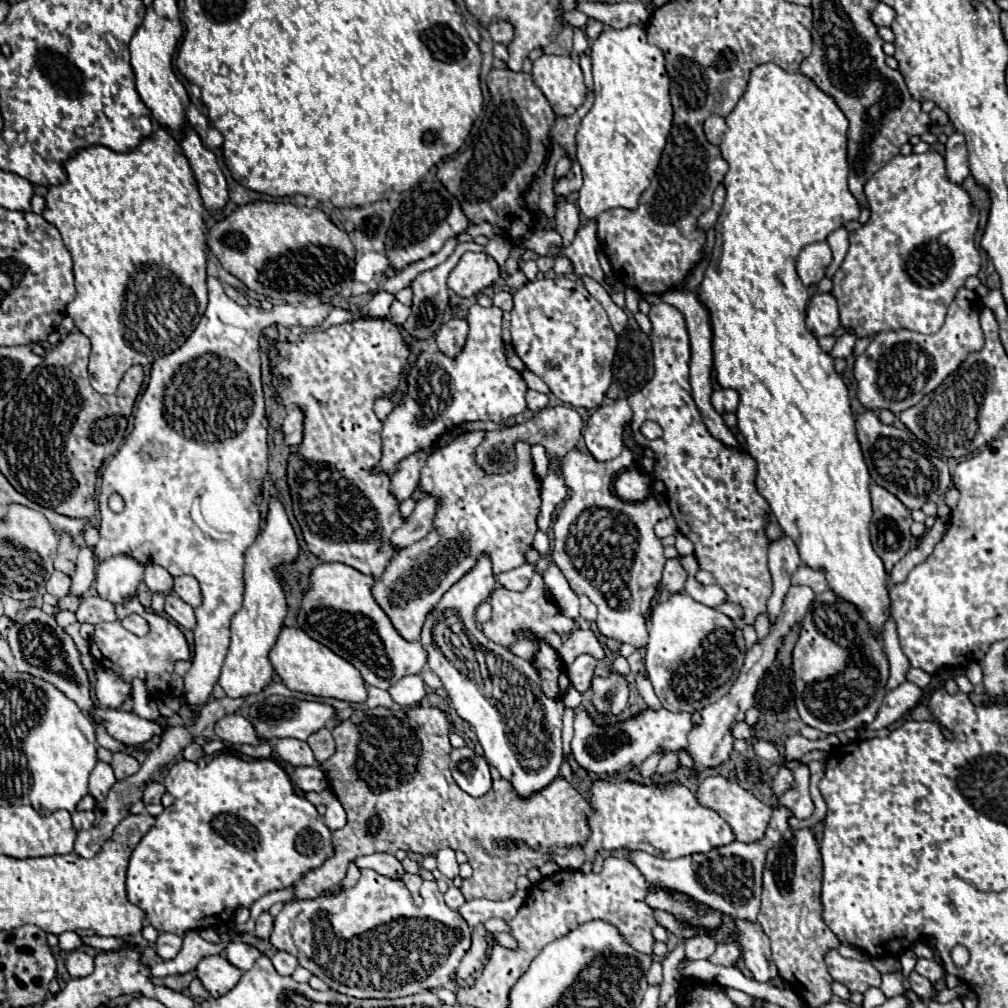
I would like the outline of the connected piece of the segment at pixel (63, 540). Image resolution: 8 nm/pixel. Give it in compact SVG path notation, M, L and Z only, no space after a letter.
M58 533L58 539L60 539L60 547L58 547L58 557L54 561L54 567L66 575L74 575L74 563L80 547L74 543L74 539L68 533Z

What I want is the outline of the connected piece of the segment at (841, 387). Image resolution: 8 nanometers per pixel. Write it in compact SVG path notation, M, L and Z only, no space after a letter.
M764 63L752 71L752 75L748 79L748 87L746 87L744 95L740 97L738 105L726 117L726 123L728 123L728 131L720 143L722 157L728 163L728 173L724 177L726 201L724 201L720 217L716 221L716 245L712 249L712 261L710 261L710 265L704 273L704 281L700 283L700 289L698 289L700 291L698 297L708 307L710 321L712 321L712 349L714 349L716 381L722 387L736 389L740 395L740 403L738 403L738 411L736 411L738 429L746 437L746 451L754 457L754 461L758 465L758 475L756 475L758 493L768 501L770 511L776 517L782 531L786 533L786 537L790 537L798 545L798 553L800 553L802 563L808 565L810 569L822 571L826 575L830 591L834 591L836 597L842 597L842 601L854 605L858 609L858 613L862 615L862 619L868 623L870 633L876 639L880 639L884 623L888 621L890 609L892 609L892 601L888 595L892 581L890 581L890 573L886 571L882 559L878 557L878 553L874 553L874 547L870 545L870 517L872 517L870 473L866 469L866 463L864 463L864 457L860 451L860 443L856 437L854 415L852 415L850 401L848 401L848 389L846 389L842 377L836 373L834 359L830 357L830 353L822 351L822 347L818 345L818 339L804 325L808 289L798 279L798 273L794 267L796 257L802 251L802 247L806 247L810 243L824 241L832 231L840 229L848 221L858 219L858 215L860 215L860 205L858 205L856 197L848 191L848 161L846 161L848 121L846 121L844 113L838 109L838 105L834 105L834 99L830 95L822 93L822 89L818 89L818 85L814 85L814 81L810 81L810 77L806 77L802 73L788 73L786 69L782 69L774 63Z

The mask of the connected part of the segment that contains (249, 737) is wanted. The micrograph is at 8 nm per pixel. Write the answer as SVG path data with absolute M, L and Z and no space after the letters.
M234 713L234 715L226 715L220 721L216 721L214 725L214 733L226 741L226 743L234 743L234 745L242 745L242 743L260 743L262 739L256 737L256 731L252 727L252 723Z

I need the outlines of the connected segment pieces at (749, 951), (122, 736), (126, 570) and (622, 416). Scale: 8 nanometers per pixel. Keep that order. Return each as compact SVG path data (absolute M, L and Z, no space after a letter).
M724 915L724 923L734 921L740 931L740 945L742 945L742 957L746 961L746 967L752 971L754 979L760 983L772 981L778 971L770 959L770 939L764 935L758 923L750 921L736 921L728 915Z
M96 709L94 719L104 723L106 731L124 745L144 745L154 735L164 735L168 729L156 721L140 719L136 713L122 711L122 709Z
M114 555L114 559L106 559L98 565L96 589L100 597L110 603L122 603L136 595L136 589L142 583L142 573L144 565L134 561L134 557Z
M618 399L612 405L598 407L592 413L584 429L584 439L588 451L596 461L606 463L622 453L624 449L622 433L630 417L632 417L632 409L626 399Z

